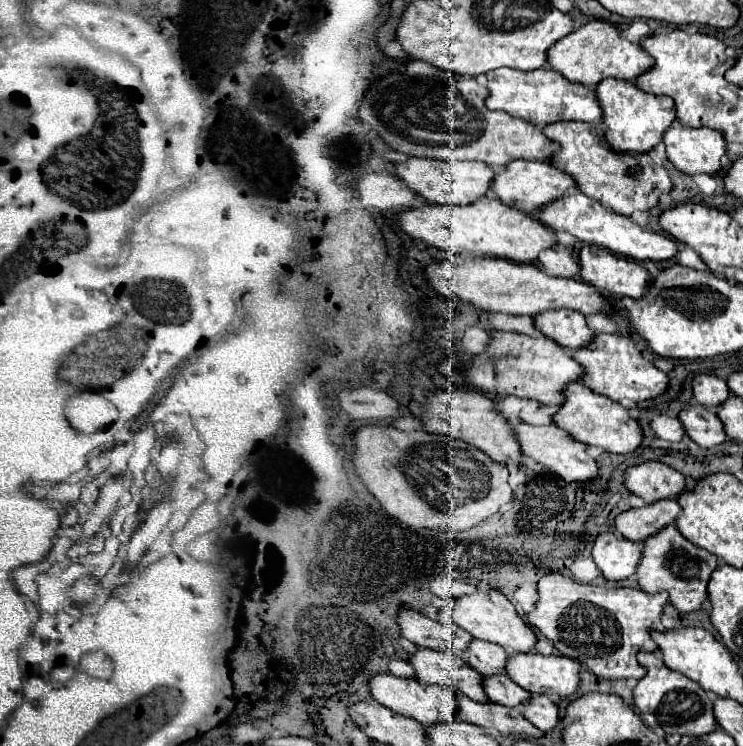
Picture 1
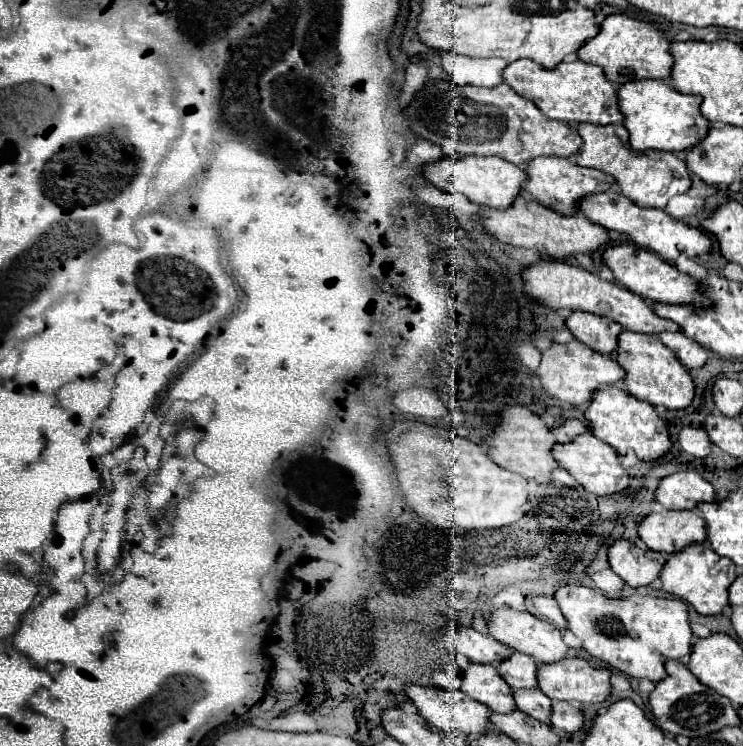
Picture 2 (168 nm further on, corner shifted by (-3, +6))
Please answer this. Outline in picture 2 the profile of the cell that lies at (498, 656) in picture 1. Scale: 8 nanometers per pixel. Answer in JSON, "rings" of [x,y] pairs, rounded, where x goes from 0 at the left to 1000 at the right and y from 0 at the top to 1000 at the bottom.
{"rings":[[[693,874],[690,882],[672,890],[674,906],[690,922],[725,922],[723,917],[723,887],[707,877]]]}

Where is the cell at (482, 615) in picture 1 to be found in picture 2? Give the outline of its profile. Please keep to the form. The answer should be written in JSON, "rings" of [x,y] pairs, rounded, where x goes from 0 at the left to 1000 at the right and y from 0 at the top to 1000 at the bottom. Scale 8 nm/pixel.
{"rings":[[[666,815],[661,823],[655,823],[655,839],[666,858],[690,869],[693,874],[717,879],[725,890],[744,890],[744,887],[766,882],[769,869],[758,861],[755,847],[744,836],[725,831],[709,820],[696,820],[690,815]]]}

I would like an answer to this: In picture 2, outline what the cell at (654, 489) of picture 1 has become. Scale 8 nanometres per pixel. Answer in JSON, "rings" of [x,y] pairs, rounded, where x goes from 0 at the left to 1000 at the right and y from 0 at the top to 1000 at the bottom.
{"rings":[[[935,630],[911,633],[890,643],[884,673],[898,684],[935,684],[943,673],[965,673],[962,654]]]}

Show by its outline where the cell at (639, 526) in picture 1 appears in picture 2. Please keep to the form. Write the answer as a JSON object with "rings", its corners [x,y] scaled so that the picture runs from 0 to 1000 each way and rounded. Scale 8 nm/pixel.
{"rings":[[[895,684],[873,689],[860,705],[860,718],[882,740],[911,743],[930,729],[946,729],[952,708],[941,684]]]}

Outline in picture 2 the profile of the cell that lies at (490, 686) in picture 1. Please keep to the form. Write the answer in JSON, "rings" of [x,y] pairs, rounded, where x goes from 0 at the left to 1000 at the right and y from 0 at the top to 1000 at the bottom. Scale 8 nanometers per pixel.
{"rings":[[[690,925],[696,949],[707,957],[712,957],[715,962],[731,968],[731,971],[742,971],[742,938],[728,930],[728,925]]]}

